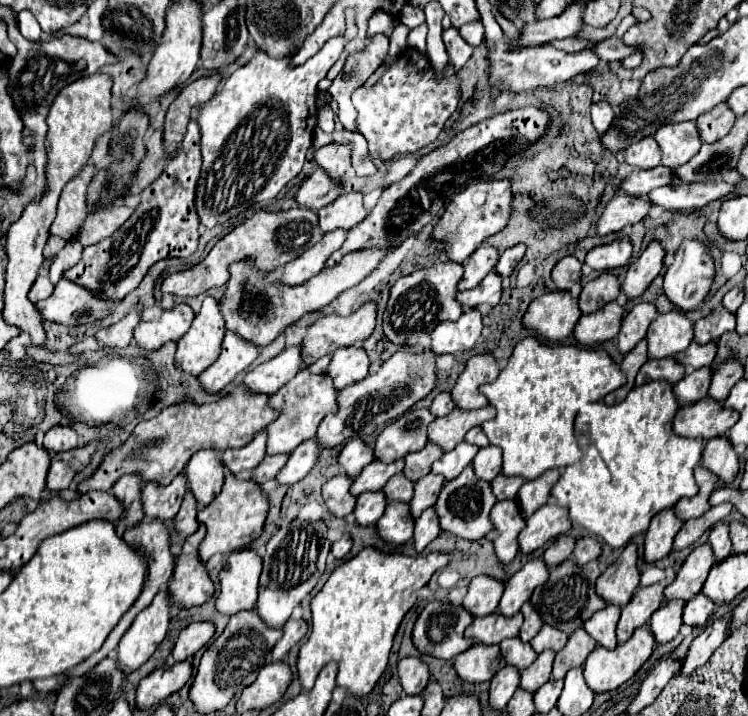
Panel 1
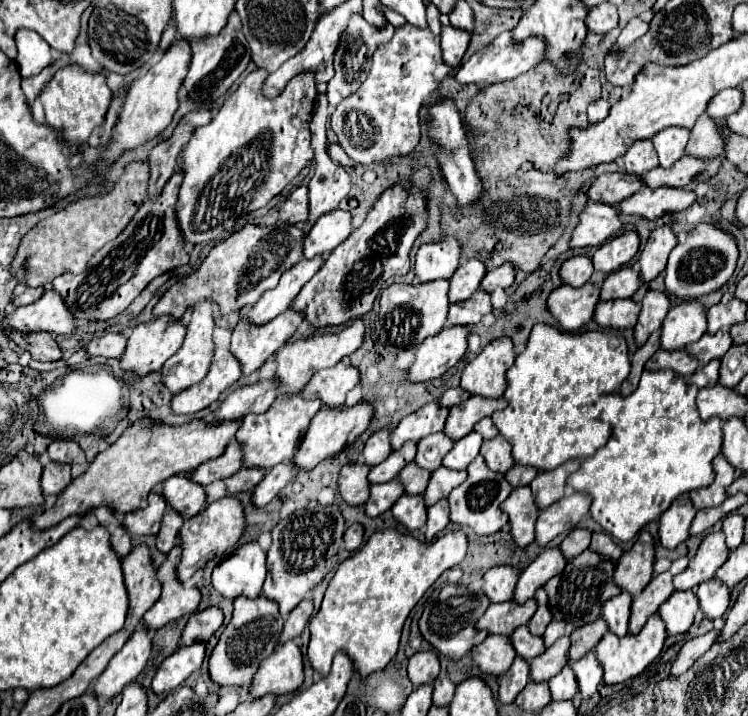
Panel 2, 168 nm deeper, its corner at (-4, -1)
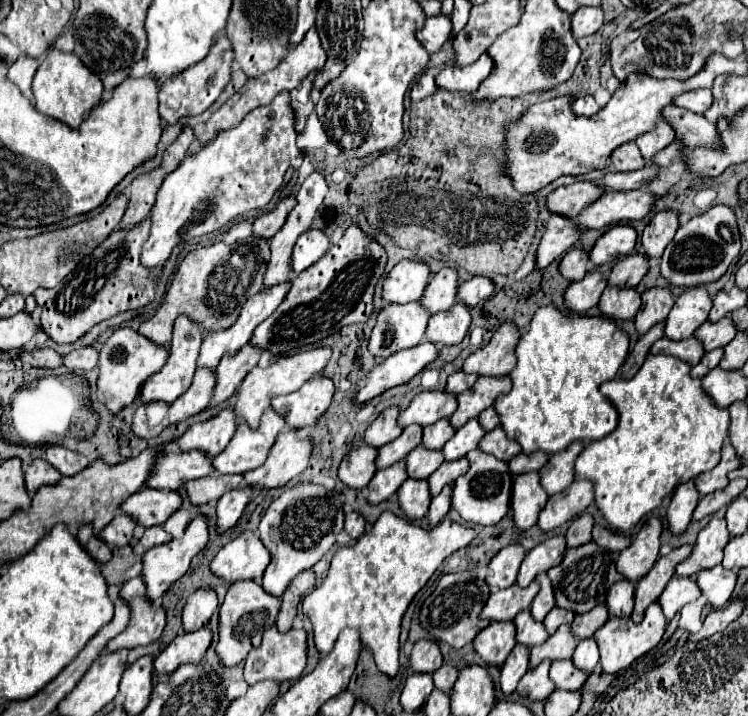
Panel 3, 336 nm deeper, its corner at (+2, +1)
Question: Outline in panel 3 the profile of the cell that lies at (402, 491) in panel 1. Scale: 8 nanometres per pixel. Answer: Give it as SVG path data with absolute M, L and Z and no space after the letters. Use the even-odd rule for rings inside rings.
M415 447L407 455L407 473L413 479L427 479L443 461L445 461L445 457L441 451Z

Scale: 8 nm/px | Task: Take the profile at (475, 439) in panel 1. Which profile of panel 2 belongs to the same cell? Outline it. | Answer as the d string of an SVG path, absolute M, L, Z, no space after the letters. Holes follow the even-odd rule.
M487 417L487 419L481 419L481 421L475 425L475 431L477 431L477 433L481 433L485 441L487 441L487 439L493 439L493 437L499 433L499 431L495 429L495 425L491 423L491 419L489 419L489 417Z

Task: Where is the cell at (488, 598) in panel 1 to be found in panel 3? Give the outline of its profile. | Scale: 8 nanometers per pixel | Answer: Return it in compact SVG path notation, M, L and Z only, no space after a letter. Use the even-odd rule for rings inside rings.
M509 543L503 547L489 563L489 573L487 573L487 583L491 589L505 589L515 583L519 565L525 557L525 549L519 543Z

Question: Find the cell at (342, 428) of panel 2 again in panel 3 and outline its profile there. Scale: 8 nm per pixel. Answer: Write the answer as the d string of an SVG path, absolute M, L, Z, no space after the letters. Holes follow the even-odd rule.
M285 427L277 435L265 463L253 471L243 473L245 485L275 489L283 487L301 471L305 471L311 453L311 441L305 435L301 437L303 439L297 439L297 431L289 431L289 427Z

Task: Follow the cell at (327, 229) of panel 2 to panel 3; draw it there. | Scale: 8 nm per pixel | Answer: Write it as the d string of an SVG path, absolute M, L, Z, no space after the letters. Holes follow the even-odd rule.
M305 231L293 247L291 271L293 273L305 271L315 261L319 261L327 253L327 249L329 249L329 239L323 231Z

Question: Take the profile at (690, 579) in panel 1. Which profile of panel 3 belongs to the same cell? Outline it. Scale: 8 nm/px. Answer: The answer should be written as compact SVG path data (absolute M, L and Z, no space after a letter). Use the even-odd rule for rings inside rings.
M713 517L697 535L697 543L691 555L677 565L677 575L695 575L703 569L715 567L723 559L723 549L729 543L731 535L727 531L725 519Z

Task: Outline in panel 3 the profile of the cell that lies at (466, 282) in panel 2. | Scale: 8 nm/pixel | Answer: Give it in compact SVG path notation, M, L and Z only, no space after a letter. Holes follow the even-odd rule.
M443 267L429 279L419 303L429 315L435 315L439 311L453 307L453 303L457 301L455 291L457 291L457 271L451 267Z

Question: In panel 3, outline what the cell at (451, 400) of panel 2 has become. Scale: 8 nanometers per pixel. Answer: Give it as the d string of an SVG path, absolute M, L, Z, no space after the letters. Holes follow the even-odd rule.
M457 371L457 373L453 373L453 375L449 377L445 391L459 395L459 393L467 391L467 389L475 383L475 379L477 379L477 375L469 375L469 373L465 373L465 371Z

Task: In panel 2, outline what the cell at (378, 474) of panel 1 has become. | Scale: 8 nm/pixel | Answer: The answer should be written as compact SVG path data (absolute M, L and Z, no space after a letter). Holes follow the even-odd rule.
M411 441L407 445L403 445L403 449L399 451L393 451L383 463L371 467L369 471L369 483L387 483L391 479L395 479L399 475L399 471L411 463L415 459L415 451L417 451L417 445L411 445Z

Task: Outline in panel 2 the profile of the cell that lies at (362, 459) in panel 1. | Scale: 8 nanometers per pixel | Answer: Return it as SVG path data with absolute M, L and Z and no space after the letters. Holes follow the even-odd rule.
M377 431L377 433L373 433L373 435L367 439L361 457L363 457L363 463L365 463L365 465L375 467L375 465L381 463L389 453L391 453L389 431Z

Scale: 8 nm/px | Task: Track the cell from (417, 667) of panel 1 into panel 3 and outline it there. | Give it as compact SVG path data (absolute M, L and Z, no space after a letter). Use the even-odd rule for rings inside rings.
M421 639L413 645L411 651L411 667L417 673L433 673L441 667L441 651L435 641Z

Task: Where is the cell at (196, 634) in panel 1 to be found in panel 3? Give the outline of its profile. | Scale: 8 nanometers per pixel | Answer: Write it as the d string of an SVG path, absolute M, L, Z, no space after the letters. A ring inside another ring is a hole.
M201 587L187 597L183 607L183 629L197 631L207 625L211 615L217 611L217 593L209 587Z

